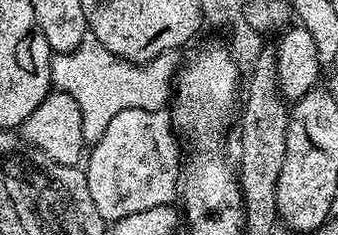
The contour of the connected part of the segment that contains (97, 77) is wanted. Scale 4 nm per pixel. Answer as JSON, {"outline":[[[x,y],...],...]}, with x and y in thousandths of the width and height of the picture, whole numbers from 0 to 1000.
{"outline":[[[263,149],[216,217],[154,238],[151,353],[172,391],[201,396],[228,421],[228,455],[240,455],[249,604],[278,609],[311,574],[311,540],[322,540],[322,519],[355,472],[414,464],[462,481],[467,464],[494,464],[544,260],[544,230],[533,213],[503,209],[426,277],[396,277],[391,260],[334,234],[322,200]]]}

